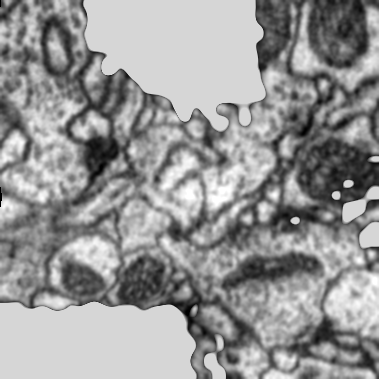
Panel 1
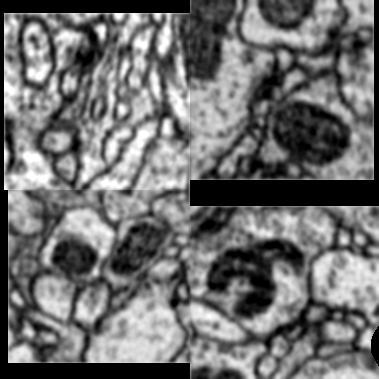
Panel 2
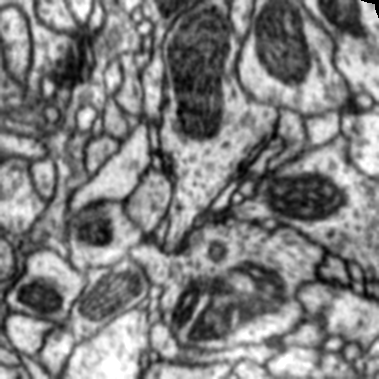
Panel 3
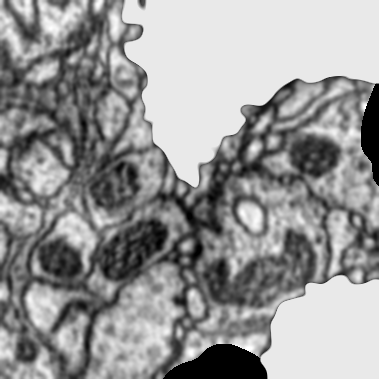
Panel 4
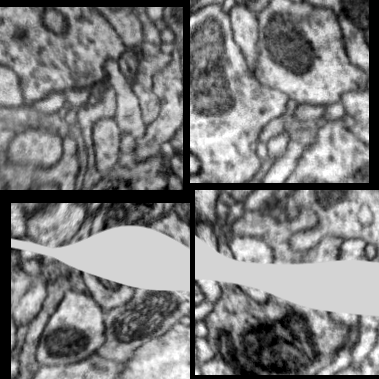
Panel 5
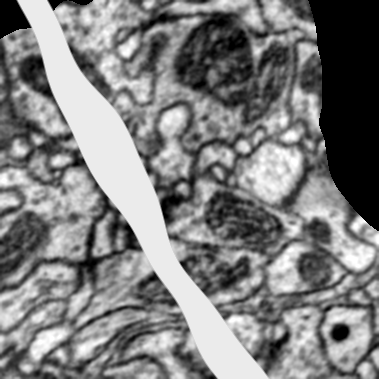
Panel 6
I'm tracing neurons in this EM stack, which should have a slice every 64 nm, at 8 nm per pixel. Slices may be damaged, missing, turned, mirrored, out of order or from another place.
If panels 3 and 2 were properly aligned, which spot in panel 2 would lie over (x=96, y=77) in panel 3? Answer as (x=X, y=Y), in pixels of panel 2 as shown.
(x=112, y=57)

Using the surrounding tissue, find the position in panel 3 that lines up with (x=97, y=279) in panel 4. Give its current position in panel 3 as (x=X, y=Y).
(x=80, y=318)

